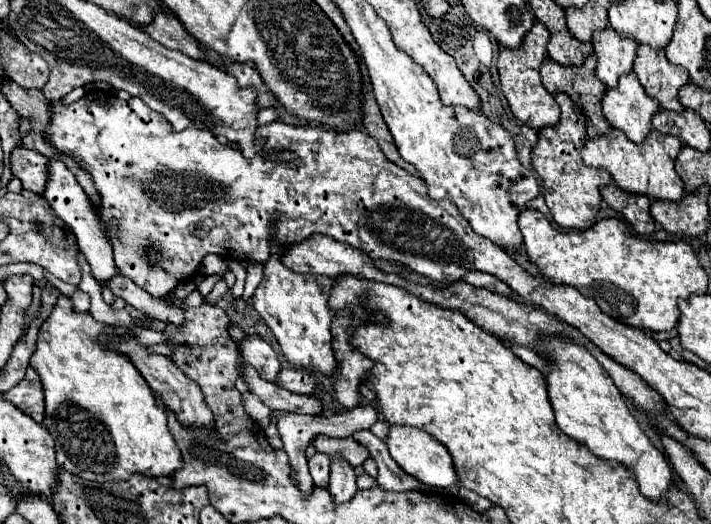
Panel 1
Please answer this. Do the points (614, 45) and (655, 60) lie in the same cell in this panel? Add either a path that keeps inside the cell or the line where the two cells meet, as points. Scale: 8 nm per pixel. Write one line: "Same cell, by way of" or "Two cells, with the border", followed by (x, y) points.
Two cells, with the border (633, 71), (634, 62), (636, 61), (636, 56), (638, 55), (639, 45)

